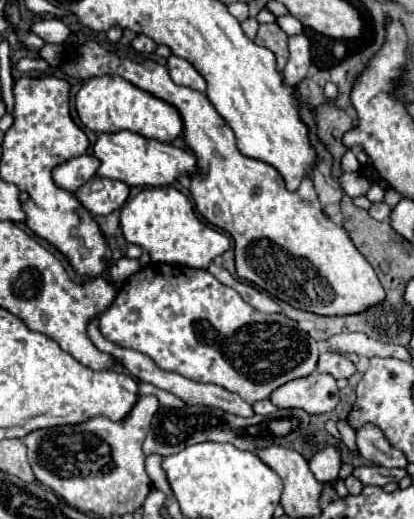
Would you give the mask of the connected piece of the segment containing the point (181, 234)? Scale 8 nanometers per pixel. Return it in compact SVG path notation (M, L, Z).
M146 187L120 211L120 229L128 243L148 251L152 263L172 263L196 269L208 269L216 255L230 247L230 239L202 223L190 199L174 187Z

